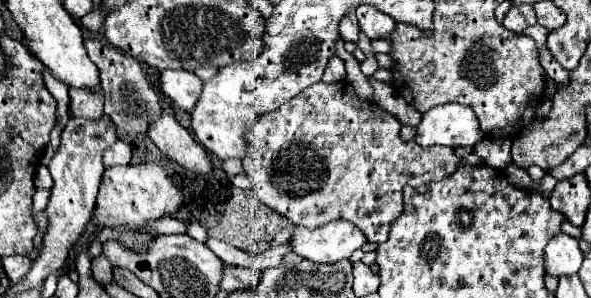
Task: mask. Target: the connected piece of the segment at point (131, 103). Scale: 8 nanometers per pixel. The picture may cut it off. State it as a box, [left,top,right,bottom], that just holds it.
[85,37,161,137]

